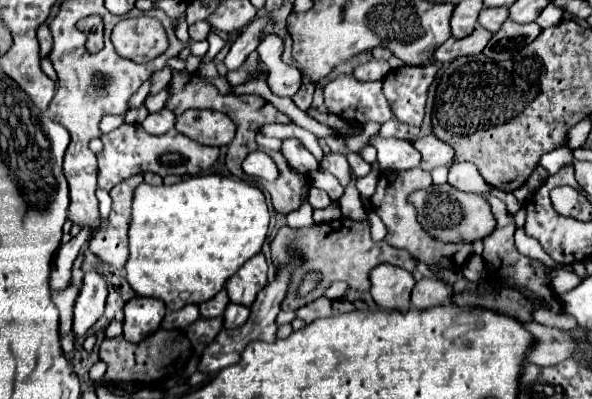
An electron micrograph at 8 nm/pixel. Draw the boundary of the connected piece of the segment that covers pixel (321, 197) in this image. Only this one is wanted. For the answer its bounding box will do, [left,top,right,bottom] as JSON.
[308,188,330,208]

